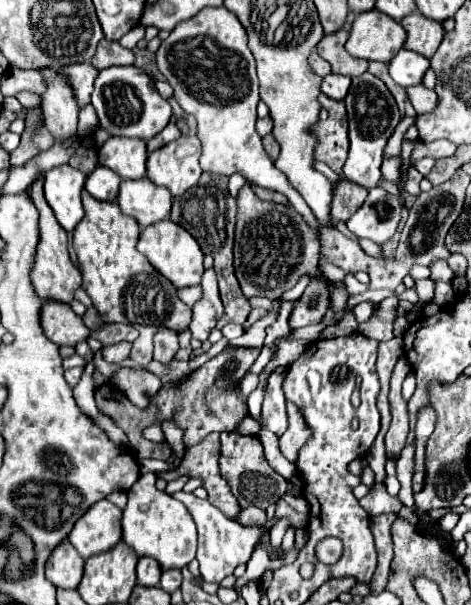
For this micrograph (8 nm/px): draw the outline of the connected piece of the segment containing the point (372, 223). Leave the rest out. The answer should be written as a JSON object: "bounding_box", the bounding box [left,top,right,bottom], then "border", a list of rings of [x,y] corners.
{"bounding_box":[346,186,404,244],"border":[[[376,186],[368,192],[366,202],[346,222],[346,226],[358,238],[368,238],[376,244],[384,244],[396,234],[402,208],[404,198],[400,194],[392,196],[382,186]]]}

